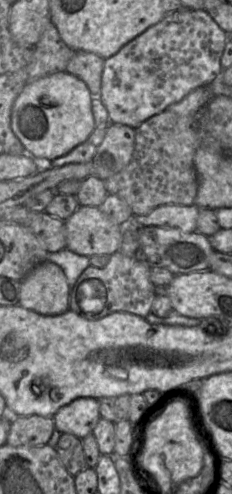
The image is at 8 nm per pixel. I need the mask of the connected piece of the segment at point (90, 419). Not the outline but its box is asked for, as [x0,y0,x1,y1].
[54,397,100,439]

